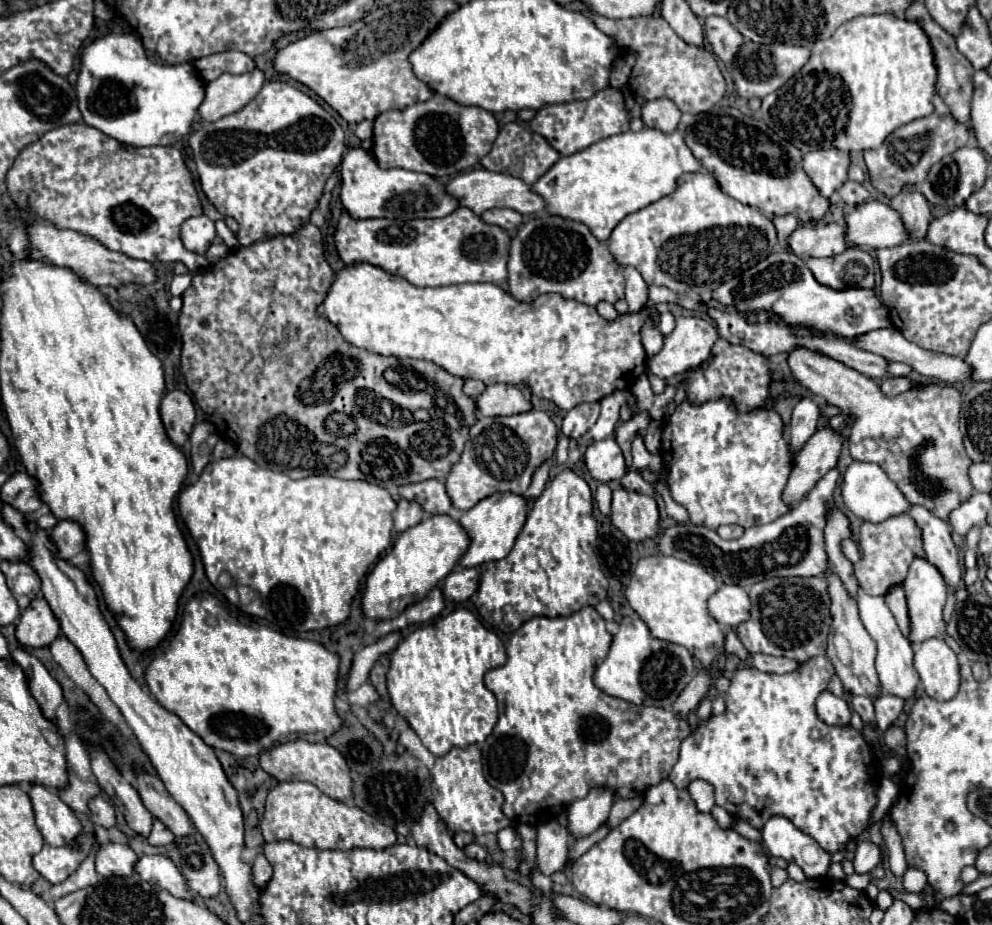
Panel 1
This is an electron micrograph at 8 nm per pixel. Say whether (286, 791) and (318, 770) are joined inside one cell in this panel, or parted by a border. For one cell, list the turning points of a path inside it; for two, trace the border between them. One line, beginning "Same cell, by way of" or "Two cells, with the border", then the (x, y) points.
Two cells, with the border (278, 782), (310, 782), (317, 786), (323, 794), (333, 798), (333, 800), (339, 800), (339, 802), (344, 802), (345, 804), (353, 803)

